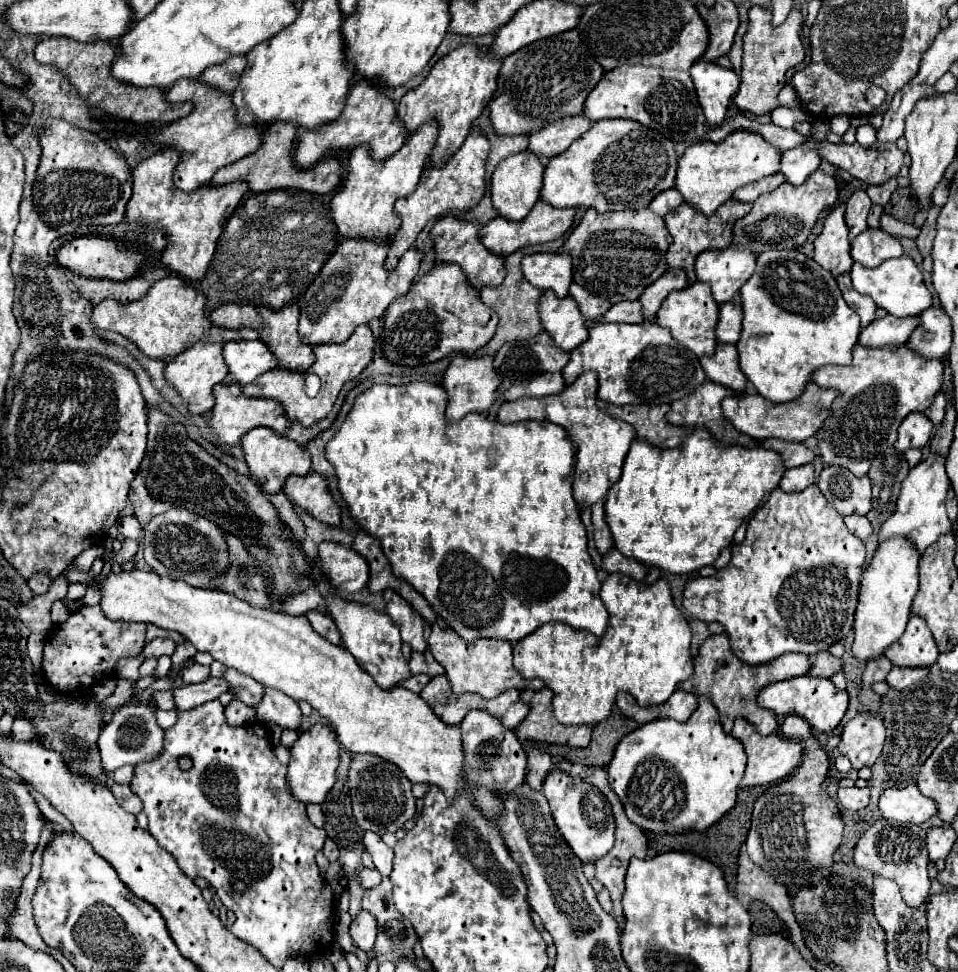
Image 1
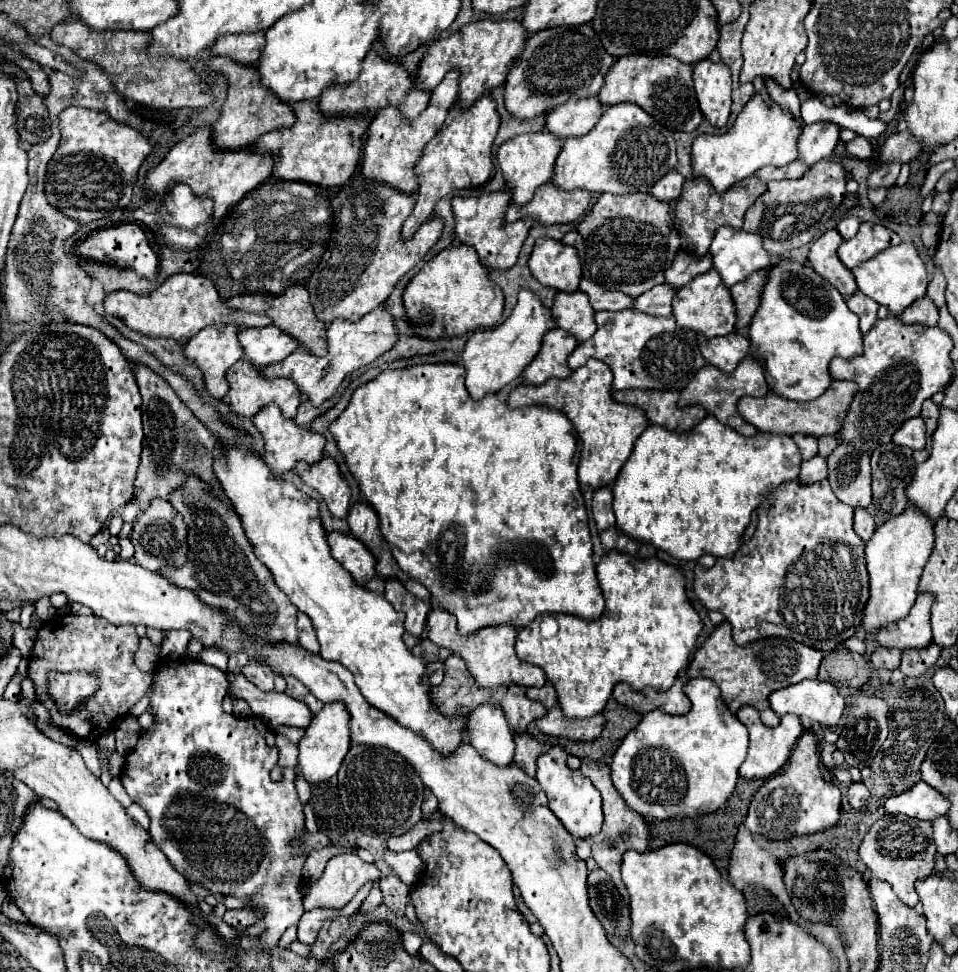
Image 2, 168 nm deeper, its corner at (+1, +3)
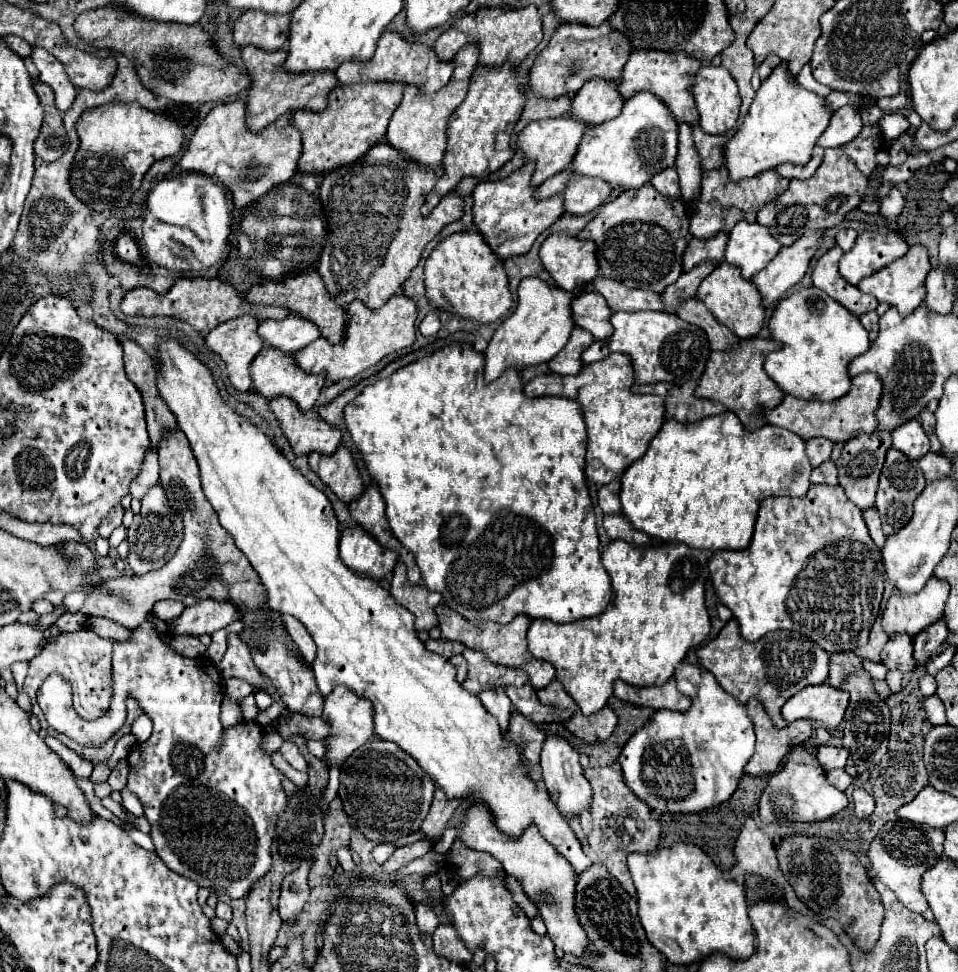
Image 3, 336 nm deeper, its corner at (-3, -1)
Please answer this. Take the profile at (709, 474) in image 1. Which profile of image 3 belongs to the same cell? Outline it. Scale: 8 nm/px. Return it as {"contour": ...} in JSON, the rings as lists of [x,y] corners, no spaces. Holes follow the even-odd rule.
{"contour":[[[734,412],[702,418],[694,424],[666,420],[652,438],[648,452],[622,474],[622,512],[634,528],[666,542],[684,542],[700,550],[742,550],[750,544],[760,502],[768,496],[804,496],[810,488],[812,466],[804,440],[772,424],[746,430]]]}

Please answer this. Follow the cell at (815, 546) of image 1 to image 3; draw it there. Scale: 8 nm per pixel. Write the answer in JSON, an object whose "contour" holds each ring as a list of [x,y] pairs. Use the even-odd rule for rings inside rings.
{"contour":[[[812,484],[802,498],[766,498],[760,506],[748,548],[738,552],[714,552],[708,566],[718,598],[732,610],[746,640],[756,642],[770,630],[796,630],[810,636],[810,640],[820,644],[828,654],[854,652],[868,642],[884,592],[880,550],[868,534],[862,510],[846,498],[840,484]]]}

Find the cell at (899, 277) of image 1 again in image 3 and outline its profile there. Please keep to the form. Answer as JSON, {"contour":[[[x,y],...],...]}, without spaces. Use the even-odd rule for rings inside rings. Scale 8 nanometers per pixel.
{"contour":[[[916,244],[916,246],[910,246],[906,256],[902,256],[900,260],[896,260],[894,264],[882,268],[882,272],[876,272],[874,276],[868,276],[866,280],[862,280],[862,284],[858,284],[858,288],[862,292],[868,292],[868,294],[876,296],[878,302],[888,302],[890,306],[896,306],[902,316],[908,316],[926,298],[924,280],[926,280],[930,268],[932,266],[930,266],[930,260],[928,260],[928,250],[920,244]]]}

